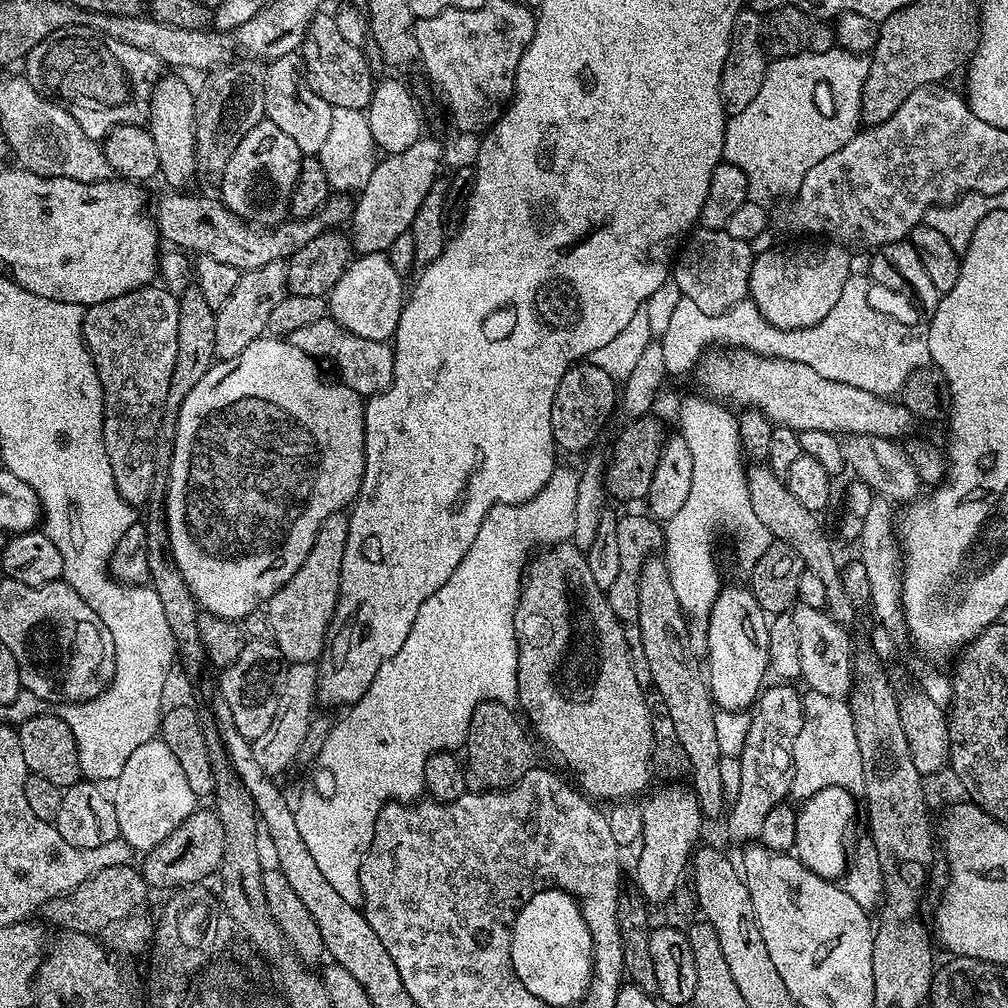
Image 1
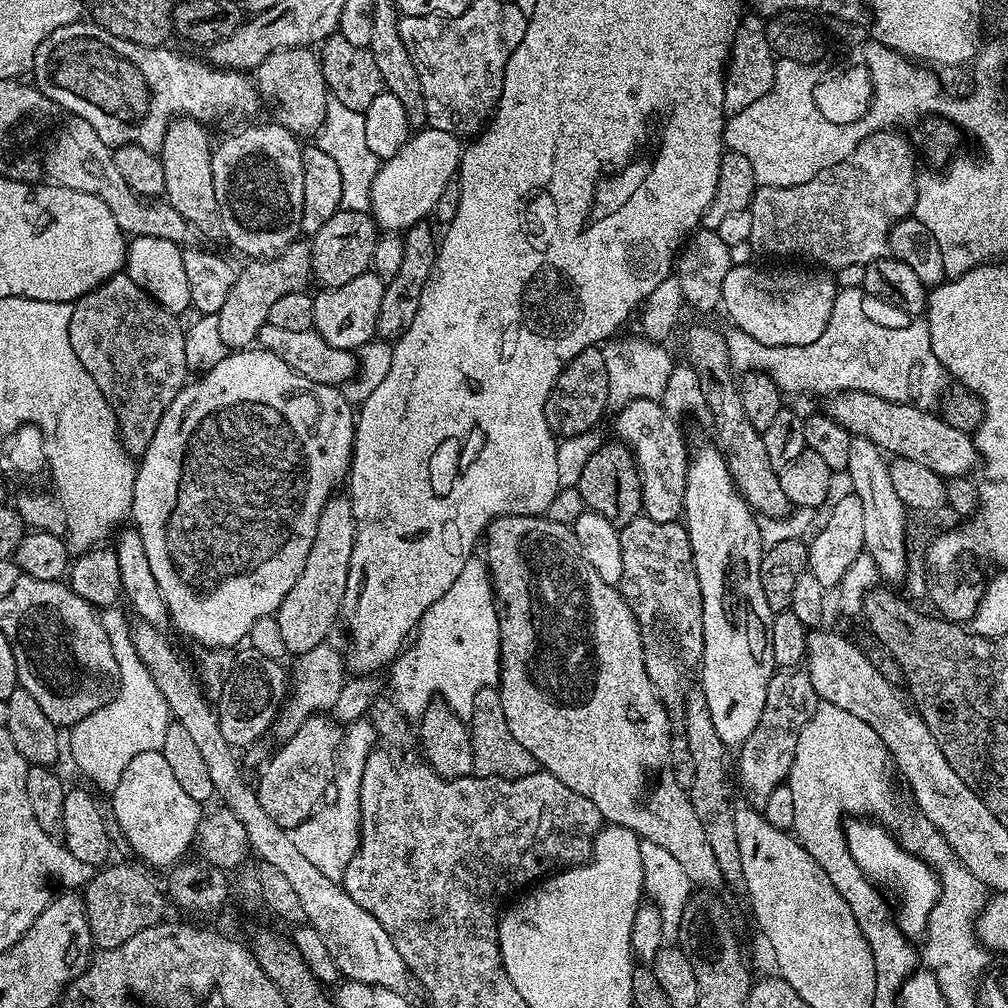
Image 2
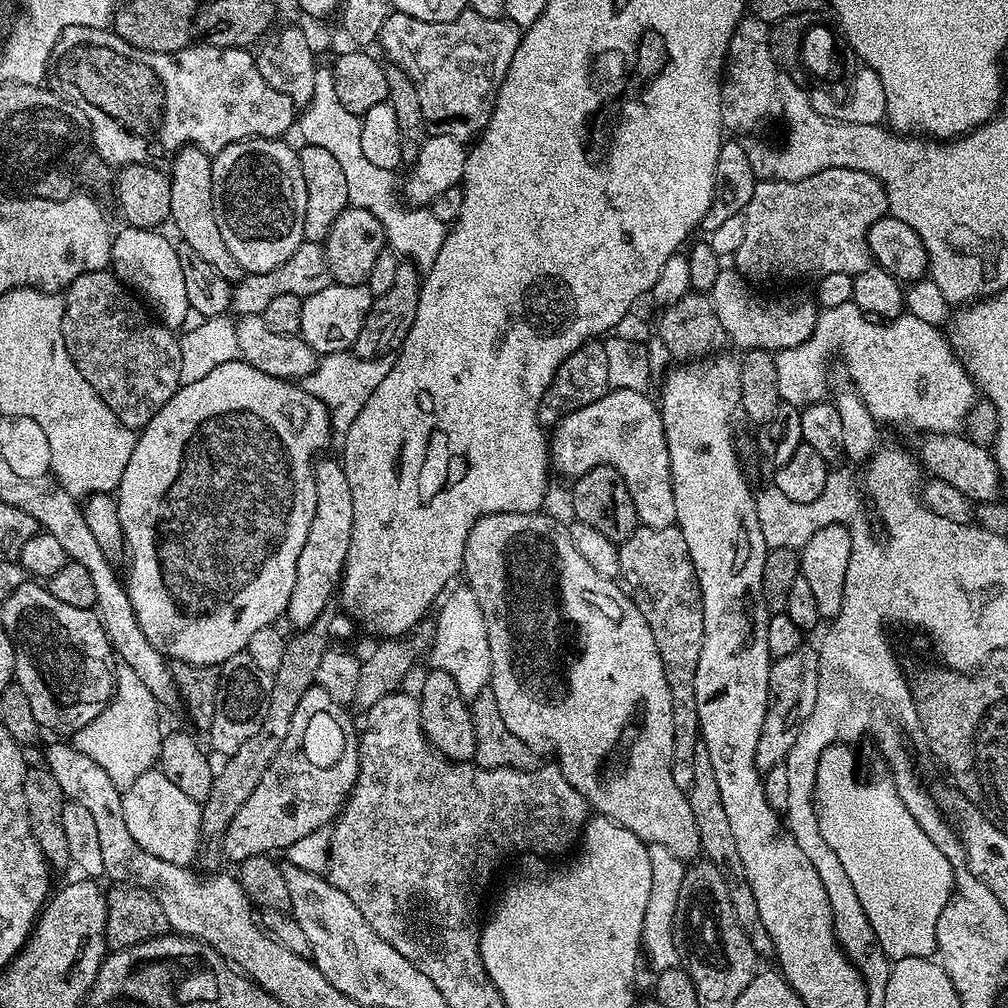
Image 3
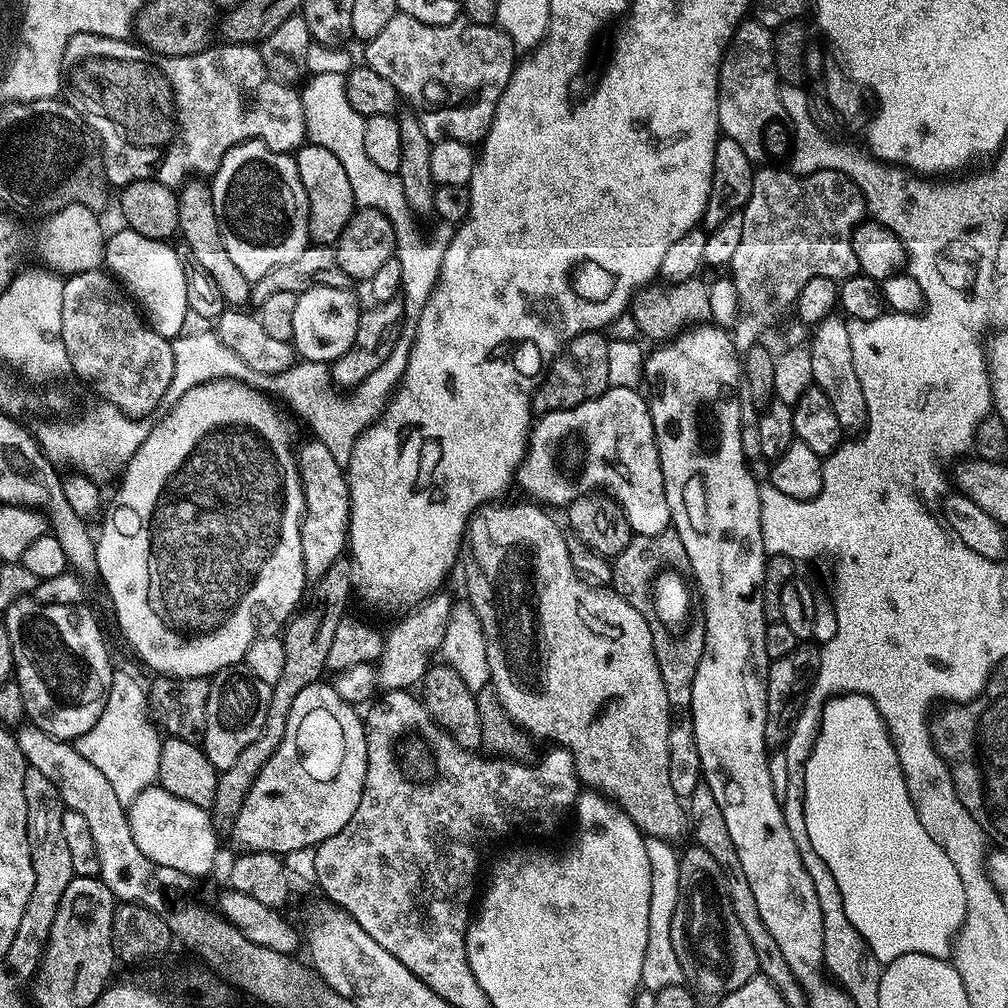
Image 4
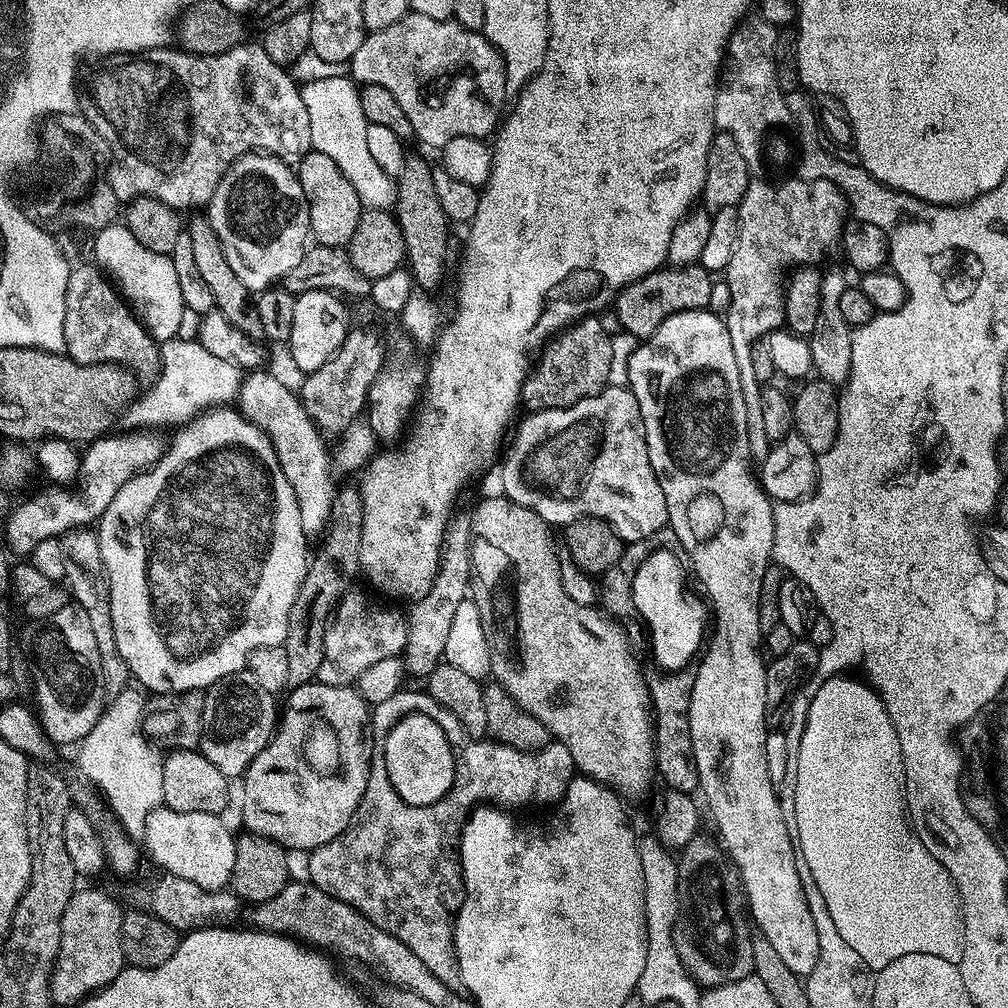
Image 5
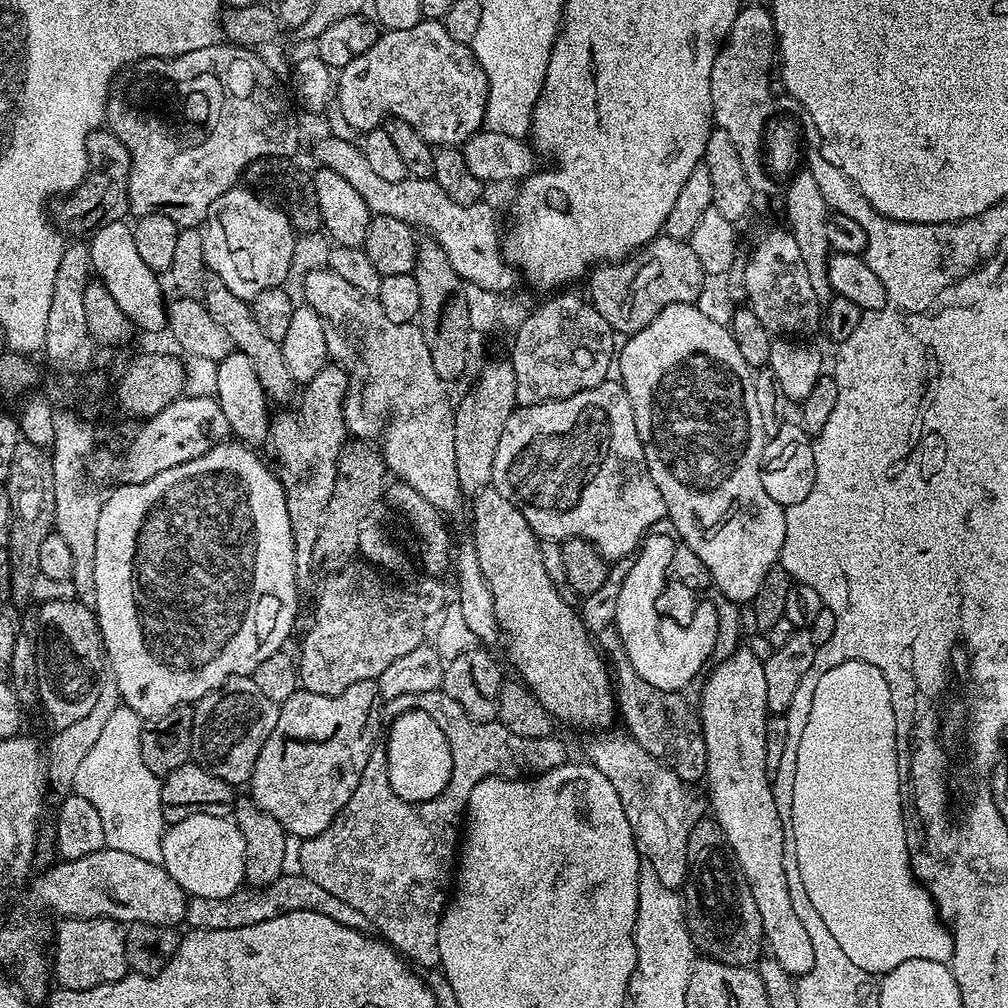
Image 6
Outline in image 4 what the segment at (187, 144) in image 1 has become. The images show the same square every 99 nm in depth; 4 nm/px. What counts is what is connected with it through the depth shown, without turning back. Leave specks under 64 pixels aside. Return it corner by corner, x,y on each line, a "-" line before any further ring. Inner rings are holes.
190,182
181,187
178,192
178,226
180,227
179,235
184,236
183,247
191,252
192,257
198,262
198,266
202,266
202,270
206,270
206,274
210,274
210,278
214,278
218,290
222,290
222,298
225,305
243,309
244,303
252,300
253,281
246,278
246,274
242,274
242,270
238,270
238,266
234,266
234,262
230,258
230,254
226,254
226,242
222,242
222,230
218,226
218,218
214,214
214,198
212,197
212,189
204,182

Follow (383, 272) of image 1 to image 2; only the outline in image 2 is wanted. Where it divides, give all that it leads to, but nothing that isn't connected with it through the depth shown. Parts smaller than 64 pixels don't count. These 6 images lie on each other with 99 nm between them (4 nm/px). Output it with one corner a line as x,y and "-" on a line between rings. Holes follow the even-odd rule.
369,270
354,278
354,282
346,282
346,286
321,291
321,296
317,295
314,299
313,329
322,338
326,338
330,346
349,350
363,349
368,344
367,340
376,336
384,285
385,281

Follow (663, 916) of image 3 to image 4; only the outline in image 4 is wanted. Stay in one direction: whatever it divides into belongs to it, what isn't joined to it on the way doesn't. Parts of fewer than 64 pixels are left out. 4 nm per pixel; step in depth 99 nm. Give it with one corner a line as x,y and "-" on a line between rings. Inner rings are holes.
650,836
645,839
644,845
646,846
646,859
650,862
650,926
646,934
646,954
642,954
640,983
645,989
649,988
649,993
655,994
666,990
668,986
678,986
685,983
684,971
678,962
678,954
674,954
674,942
670,942
670,930
672,929
674,914
680,897
680,887
678,886
680,858
677,849
672,849
673,845
667,840
659,840

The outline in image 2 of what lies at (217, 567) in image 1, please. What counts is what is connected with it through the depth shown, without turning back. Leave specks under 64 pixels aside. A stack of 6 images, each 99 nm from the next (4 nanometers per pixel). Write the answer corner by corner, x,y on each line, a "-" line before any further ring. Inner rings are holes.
259,346
229,351
228,355
211,365
204,374
201,380
193,379
185,384
174,402
170,402
166,414
162,414
158,422
158,430
154,430
150,446
139,457
130,520
142,538
142,546
146,546
146,559
150,562
150,570
154,570
154,582
158,582
158,590
162,590
162,598
166,598
168,603
173,629
197,640
204,648
231,649
232,644
247,637
258,618
275,614
282,606
282,598
290,594
290,586
298,582
298,574
302,574
302,566
306,566
306,554
310,554
310,546
314,546
318,514
322,514
322,506
326,506
328,499
339,489
336,487
340,483
341,487
349,475
356,437
356,416
353,405
339,387
310,382
305,376
299,376
293,368
286,366
282,358

